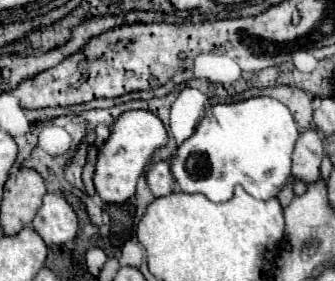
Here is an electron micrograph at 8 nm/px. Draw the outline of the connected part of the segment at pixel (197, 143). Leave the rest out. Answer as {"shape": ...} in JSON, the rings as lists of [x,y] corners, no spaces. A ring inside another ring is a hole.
{"shape":[[[250,97],[250,99],[238,101],[238,103],[212,105],[212,107],[206,109],[206,115],[204,115],[204,119],[198,123],[194,135],[188,137],[188,139],[176,149],[176,155],[174,155],[174,157],[170,157],[170,169],[172,169],[174,181],[176,181],[176,185],[180,187],[182,193],[202,193],[202,195],[206,195],[206,197],[208,197],[210,201],[214,201],[214,203],[228,201],[228,199],[232,197],[236,185],[242,185],[242,187],[246,189],[246,193],[250,193],[250,195],[256,197],[256,199],[270,199],[270,197],[276,197],[276,195],[278,195],[278,191],[284,187],[286,179],[290,177],[290,157],[292,157],[292,151],[294,151],[296,137],[298,137],[298,129],[296,129],[296,123],[294,123],[294,119],[292,119],[292,113],[290,113],[288,107],[282,105],[278,99],[272,99],[272,97]]]}

